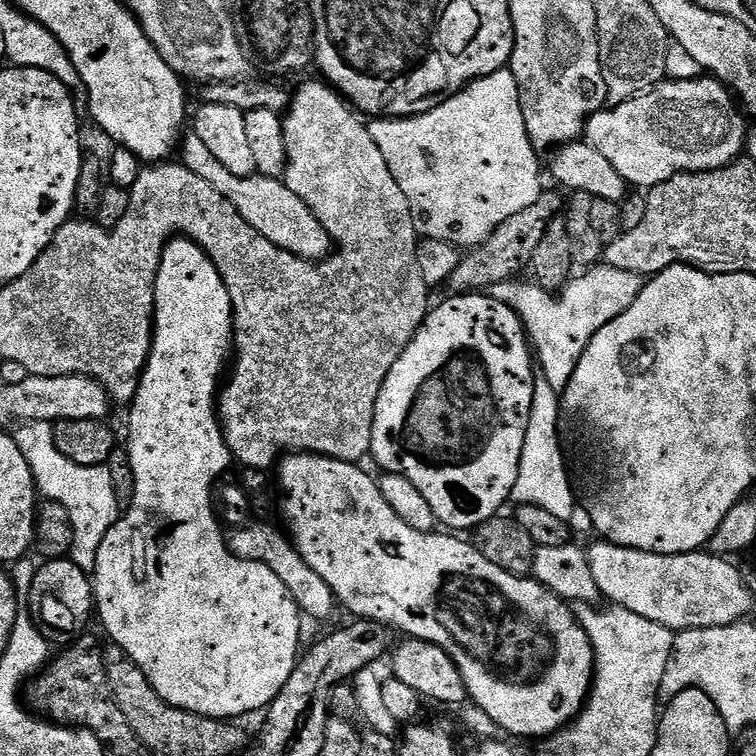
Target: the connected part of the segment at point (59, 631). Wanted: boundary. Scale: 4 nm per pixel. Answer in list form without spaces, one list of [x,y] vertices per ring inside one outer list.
[[[70,558],[49,560],[40,565],[28,592],[27,611],[49,642],[71,645],[83,633],[80,631],[87,626],[88,619],[94,616],[94,593],[89,573],[82,571]]]

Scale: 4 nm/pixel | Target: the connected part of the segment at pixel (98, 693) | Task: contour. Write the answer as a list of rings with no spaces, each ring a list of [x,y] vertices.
[[[77,639],[71,646],[65,647],[61,651],[64,653],[57,660],[55,657],[27,685],[27,703],[33,713],[47,718],[51,723],[85,728],[87,732],[93,732],[105,746],[116,744],[119,740],[131,741],[132,728],[126,722],[116,701],[112,699],[105,657],[96,649],[94,641],[84,639]]]

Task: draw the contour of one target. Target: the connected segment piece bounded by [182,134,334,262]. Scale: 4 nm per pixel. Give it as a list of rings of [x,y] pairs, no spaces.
[[[194,134],[183,137],[182,152],[183,148],[182,163],[191,172],[198,174],[198,178],[206,178],[206,182],[210,182],[210,186],[214,186],[214,190],[218,190],[218,194],[222,194],[222,198],[226,198],[234,206],[234,210],[238,210],[238,214],[242,214],[242,218],[246,218],[246,222],[250,222],[250,226],[254,226],[254,230],[262,234],[262,238],[270,238],[274,246],[304,260],[319,262],[333,251],[332,238],[322,222],[318,222],[310,206],[306,206],[306,202],[302,202],[302,198],[298,198],[298,194],[294,194],[294,190],[290,190],[283,179],[259,174],[232,174],[230,170],[226,170],[226,166],[222,166],[222,162],[218,162],[218,158],[214,158],[206,142],[202,142],[202,138]]]

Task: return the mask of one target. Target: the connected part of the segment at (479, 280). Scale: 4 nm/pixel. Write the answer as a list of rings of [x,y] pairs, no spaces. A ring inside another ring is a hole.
[[[556,188],[541,191],[533,205],[520,210],[513,217],[508,218],[502,226],[492,232],[491,238],[485,240],[479,247],[471,249],[461,259],[458,270],[450,274],[446,288],[452,294],[480,294],[500,281],[515,279],[524,269],[531,265],[533,256],[541,245],[549,226],[565,209],[565,195]]]

